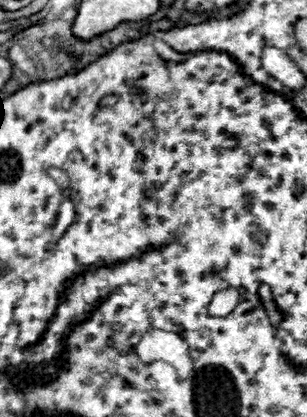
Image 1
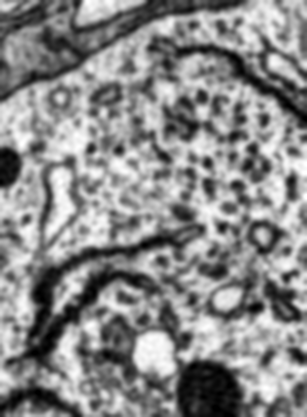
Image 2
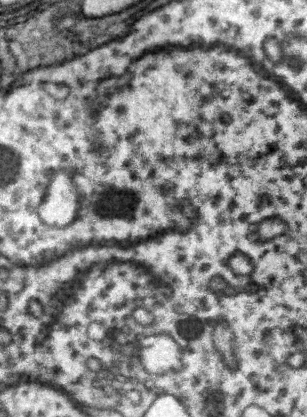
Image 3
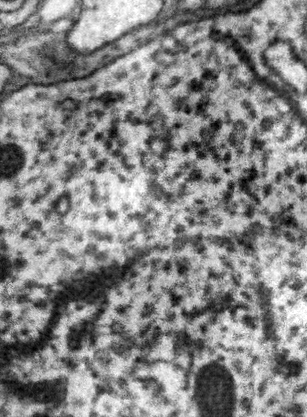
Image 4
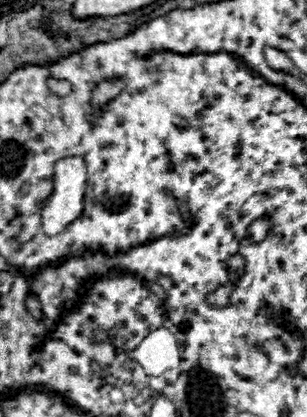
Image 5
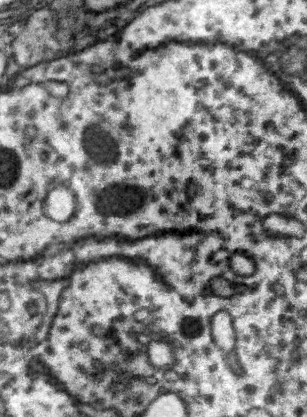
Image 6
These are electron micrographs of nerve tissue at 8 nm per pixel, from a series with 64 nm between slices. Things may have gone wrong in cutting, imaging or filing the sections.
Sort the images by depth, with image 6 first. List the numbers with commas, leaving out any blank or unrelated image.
6, 3, 5, 2, 1, 4

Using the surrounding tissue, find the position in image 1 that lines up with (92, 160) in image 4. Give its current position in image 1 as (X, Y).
(89, 171)

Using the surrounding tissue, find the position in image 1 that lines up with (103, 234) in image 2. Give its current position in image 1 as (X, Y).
(106, 242)

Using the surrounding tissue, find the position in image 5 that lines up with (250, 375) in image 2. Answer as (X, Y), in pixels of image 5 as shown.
(239, 383)

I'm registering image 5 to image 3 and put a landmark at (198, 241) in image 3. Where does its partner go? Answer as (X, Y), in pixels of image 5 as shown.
(197, 243)

